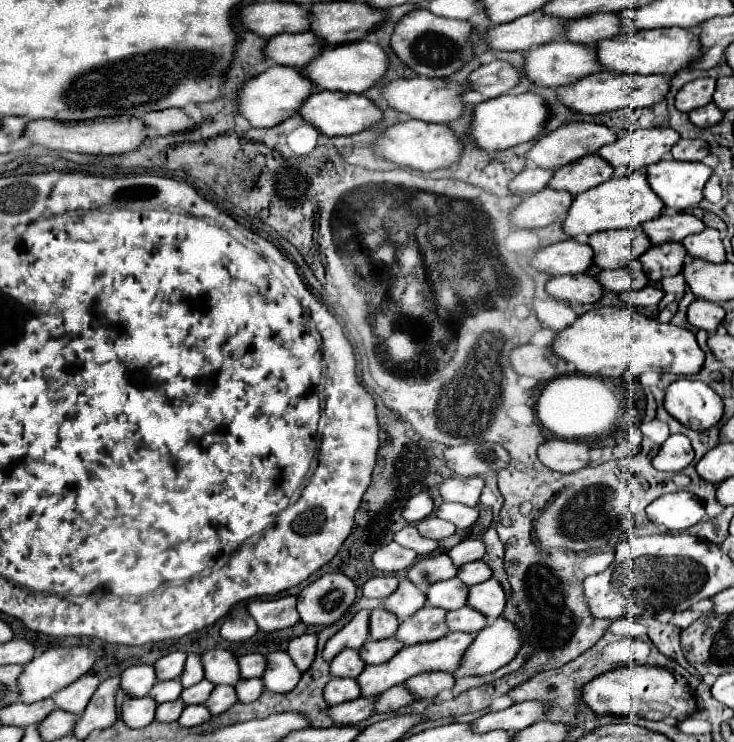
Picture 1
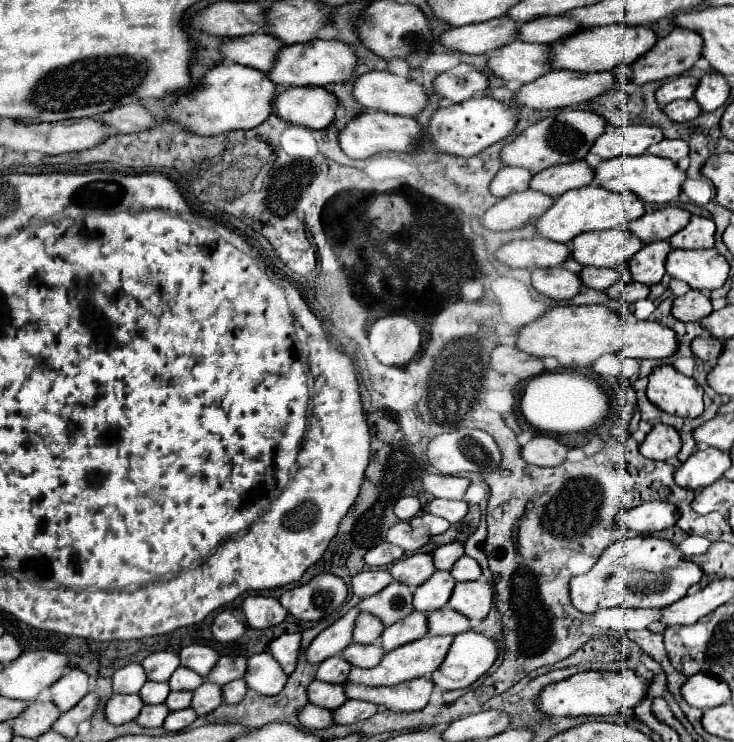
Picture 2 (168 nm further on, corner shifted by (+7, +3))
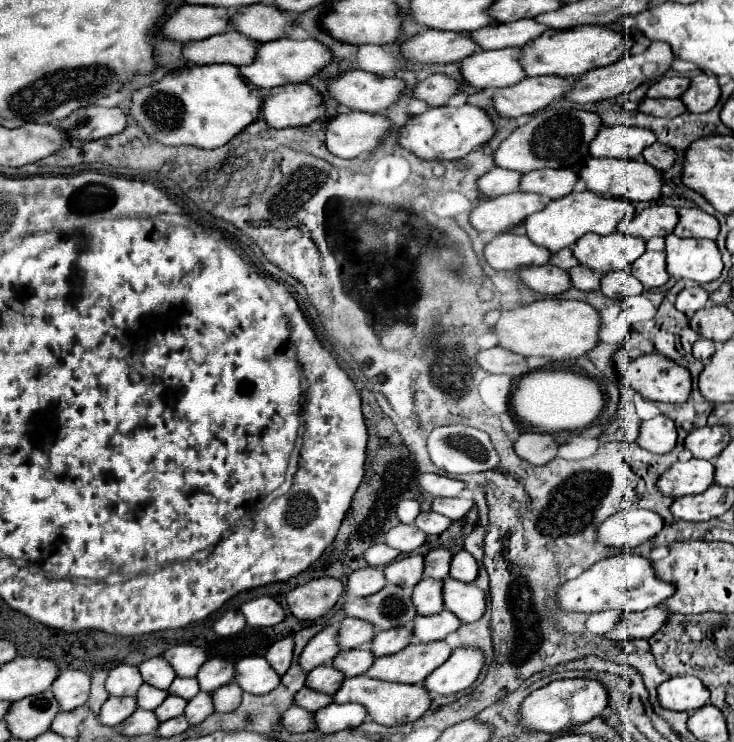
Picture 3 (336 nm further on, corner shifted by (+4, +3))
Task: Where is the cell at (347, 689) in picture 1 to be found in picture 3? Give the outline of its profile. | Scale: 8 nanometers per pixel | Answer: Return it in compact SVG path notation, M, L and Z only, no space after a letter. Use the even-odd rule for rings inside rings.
M302 688L298 694L296 694L296 704L310 710L310 712L316 712L320 708L326 708L328 704L332 704L332 696L324 694L324 692L316 692L312 688Z

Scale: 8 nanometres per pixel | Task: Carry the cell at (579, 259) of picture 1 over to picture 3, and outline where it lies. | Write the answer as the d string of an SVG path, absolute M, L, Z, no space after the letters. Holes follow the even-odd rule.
M498 234L486 244L484 258L494 270L518 270L524 266L542 266L550 262L552 252L540 248L528 240L528 236Z

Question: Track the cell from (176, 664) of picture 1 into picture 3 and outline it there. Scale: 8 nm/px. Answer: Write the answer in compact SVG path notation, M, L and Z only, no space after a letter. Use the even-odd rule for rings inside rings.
M156 656L156 658L142 662L140 674L146 684L150 684L154 688L162 688L162 690L166 690L172 684L172 680L176 678L176 672L168 664L168 660L164 660L162 656Z

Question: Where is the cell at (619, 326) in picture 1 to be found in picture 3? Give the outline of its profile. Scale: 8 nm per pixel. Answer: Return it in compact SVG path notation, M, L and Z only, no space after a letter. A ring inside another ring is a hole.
M546 298L522 308L502 310L500 320L494 324L494 332L500 338L500 346L520 356L546 356L558 362L580 358L598 344L598 332L602 326L600 312L586 302Z

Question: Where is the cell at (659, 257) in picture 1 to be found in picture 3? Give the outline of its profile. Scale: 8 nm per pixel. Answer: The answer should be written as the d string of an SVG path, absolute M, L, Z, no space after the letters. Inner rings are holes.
M644 252L634 264L632 274L644 284L644 288L656 288L668 282L666 252Z

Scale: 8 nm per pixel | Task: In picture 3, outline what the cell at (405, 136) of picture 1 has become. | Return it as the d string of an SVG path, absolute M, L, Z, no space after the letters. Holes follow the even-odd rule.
M348 112L330 118L324 126L326 146L340 158L360 158L370 154L378 142L388 138L390 120L382 114Z

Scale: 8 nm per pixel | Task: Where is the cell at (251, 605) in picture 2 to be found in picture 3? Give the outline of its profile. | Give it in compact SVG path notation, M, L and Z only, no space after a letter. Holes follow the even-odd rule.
M260 596L260 598L254 598L250 602L244 602L240 606L240 610L246 616L248 626L252 626L252 628L264 628L264 626L280 624L286 616L282 606L270 596Z

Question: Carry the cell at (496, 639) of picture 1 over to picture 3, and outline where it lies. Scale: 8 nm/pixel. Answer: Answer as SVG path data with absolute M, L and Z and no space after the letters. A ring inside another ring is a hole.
M460 646L440 668L436 668L424 680L424 686L432 696L462 692L476 682L482 666L484 666L484 652L480 648Z

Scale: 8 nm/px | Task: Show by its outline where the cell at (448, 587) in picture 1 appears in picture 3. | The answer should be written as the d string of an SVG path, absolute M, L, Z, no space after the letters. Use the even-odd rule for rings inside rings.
M424 578L420 584L416 584L414 594L412 594L416 612L420 616L430 616L438 614L444 610L444 594L442 594L442 580L434 578Z

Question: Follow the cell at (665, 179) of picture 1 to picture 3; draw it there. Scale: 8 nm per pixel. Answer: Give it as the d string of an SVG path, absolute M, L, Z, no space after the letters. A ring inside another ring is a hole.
M588 158L578 172L586 182L586 188L602 196L618 196L632 202L650 202L662 198L662 172L652 168L646 160L620 160L620 158ZM612 188L612 190L610 190Z

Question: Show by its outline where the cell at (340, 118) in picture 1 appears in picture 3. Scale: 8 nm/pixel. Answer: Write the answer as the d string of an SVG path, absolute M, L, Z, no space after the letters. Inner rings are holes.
M288 84L268 90L262 104L262 116L272 128L306 126L326 118L326 104L314 86Z

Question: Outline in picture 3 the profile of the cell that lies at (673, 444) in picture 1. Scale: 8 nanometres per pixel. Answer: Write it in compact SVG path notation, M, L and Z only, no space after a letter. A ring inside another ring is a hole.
M656 416L640 424L636 442L652 454L668 454L676 446L676 426L668 416Z

